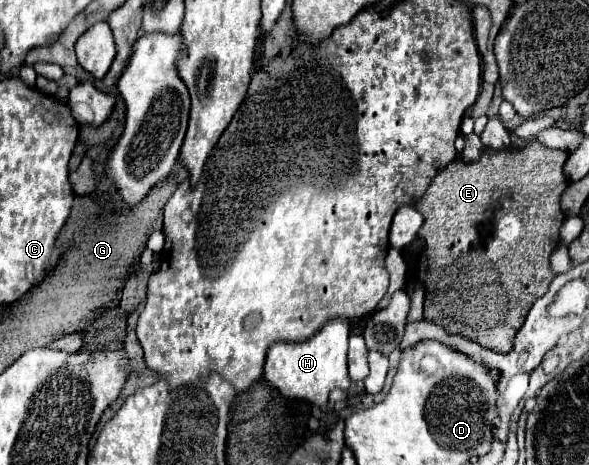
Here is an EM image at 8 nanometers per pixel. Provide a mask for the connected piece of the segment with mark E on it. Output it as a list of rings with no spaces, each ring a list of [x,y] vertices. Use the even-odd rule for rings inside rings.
[[[531,141],[525,149],[515,151],[485,149],[479,161],[453,161],[437,173],[425,197],[415,205],[425,219],[419,237],[427,241],[427,269],[421,267],[419,271],[419,279],[425,285],[425,319],[445,325],[449,333],[461,333],[463,337],[481,341],[481,345],[489,345],[489,349],[493,349],[493,345],[513,345],[513,329],[493,329],[493,325],[489,325],[489,313],[497,309],[493,297],[497,297],[497,285],[501,285],[501,269],[497,269],[501,261],[497,261],[497,253],[489,249],[489,241],[493,241],[493,217],[497,217],[497,209],[513,209],[513,233],[559,233],[565,221],[559,201],[569,185],[563,175],[565,161],[565,151]]]

